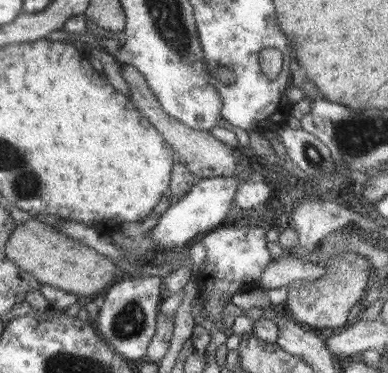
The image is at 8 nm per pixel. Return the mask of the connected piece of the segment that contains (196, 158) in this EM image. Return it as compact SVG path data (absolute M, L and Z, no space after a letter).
M120 65L120 69L122 77L131 88L132 101L136 108L155 126L163 139L174 147L177 161L183 162L183 165L186 165L191 170L191 173L194 173L199 179L235 175L237 165L235 164L233 151L237 150L236 147L223 144L211 134L210 130L195 131L179 123L174 117L164 112L157 96L152 93L144 76L139 74L139 70L127 65Z

